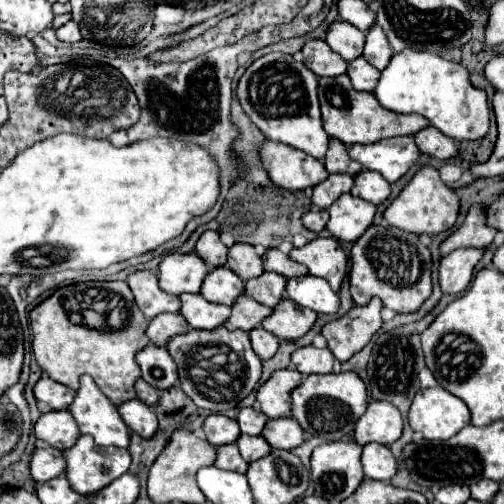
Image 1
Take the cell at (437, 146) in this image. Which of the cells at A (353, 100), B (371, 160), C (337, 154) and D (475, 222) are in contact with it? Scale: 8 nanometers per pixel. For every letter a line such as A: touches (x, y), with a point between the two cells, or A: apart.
A: touches (421, 130)
B: touches (416, 143)
C: apart
D: apart

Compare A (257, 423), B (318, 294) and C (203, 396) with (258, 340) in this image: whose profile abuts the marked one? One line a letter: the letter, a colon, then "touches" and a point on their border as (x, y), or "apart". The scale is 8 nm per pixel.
A: apart
B: apart
C: touches (252, 348)

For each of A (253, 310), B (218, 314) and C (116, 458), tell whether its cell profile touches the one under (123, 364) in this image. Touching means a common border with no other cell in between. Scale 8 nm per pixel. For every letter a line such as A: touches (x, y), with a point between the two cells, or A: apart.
A: apart
B: apart
C: apart

